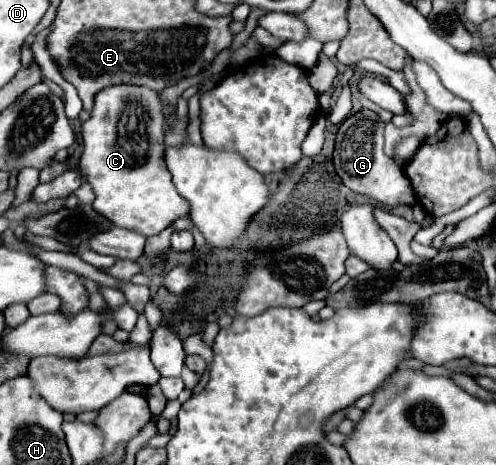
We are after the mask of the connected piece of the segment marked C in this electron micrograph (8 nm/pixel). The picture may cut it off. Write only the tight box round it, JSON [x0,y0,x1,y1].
[79,86,189,238]

